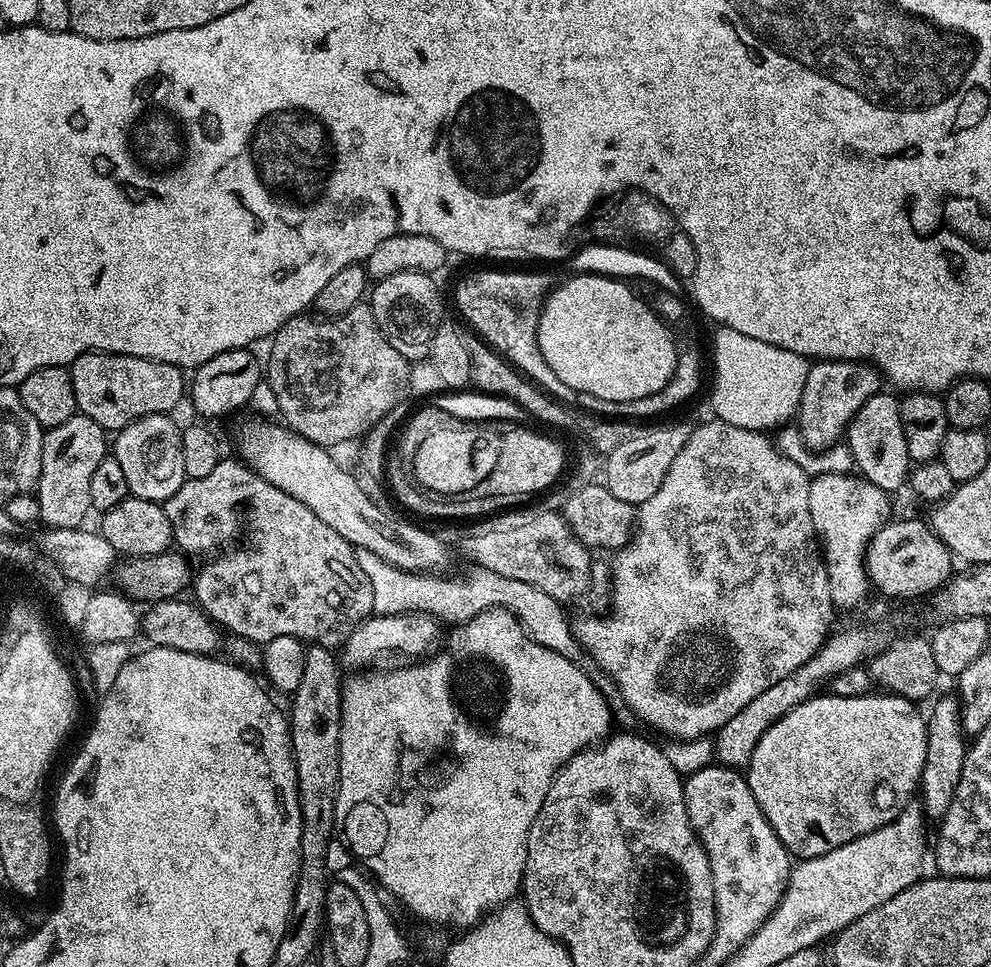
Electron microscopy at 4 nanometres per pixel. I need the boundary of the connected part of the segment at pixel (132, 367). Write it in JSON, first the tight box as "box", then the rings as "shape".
{"box":[70,352,186,434],"shape":[[[83,352],[76,361],[70,366],[72,381],[74,382],[74,398],[76,399],[76,407],[79,415],[89,416],[98,422],[99,426],[107,430],[109,433],[115,434],[124,428],[128,423],[134,422],[136,419],[142,418],[144,415],[158,415],[160,413],[171,413],[172,408],[176,408],[180,404],[180,399],[186,396],[186,376],[181,369],[176,368],[173,364],[166,362],[158,362],[157,360],[147,360],[146,358],[138,358],[137,356],[115,356],[113,352]]]}

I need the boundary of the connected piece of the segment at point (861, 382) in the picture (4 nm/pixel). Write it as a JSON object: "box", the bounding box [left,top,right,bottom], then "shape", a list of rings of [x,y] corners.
{"box":[798,360,882,450],"shape":[[[817,360],[809,367],[806,374],[806,386],[802,390],[798,409],[798,427],[806,446],[813,450],[833,448],[845,439],[848,423],[862,410],[862,406],[871,396],[881,391],[882,377],[880,371],[867,360]]]}

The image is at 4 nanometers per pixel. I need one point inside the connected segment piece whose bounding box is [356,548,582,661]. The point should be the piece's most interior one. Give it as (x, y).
(458, 598)

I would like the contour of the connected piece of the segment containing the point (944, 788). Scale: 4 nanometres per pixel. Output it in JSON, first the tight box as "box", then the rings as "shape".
{"box":[919,695,966,822],"shape":[[[955,695],[944,696],[926,716],[928,737],[926,738],[926,762],[920,775],[919,795],[924,795],[922,807],[929,821],[939,822],[944,819],[950,802],[958,790],[958,778],[962,778],[962,766],[966,751],[966,737],[960,730],[960,702]]]}

